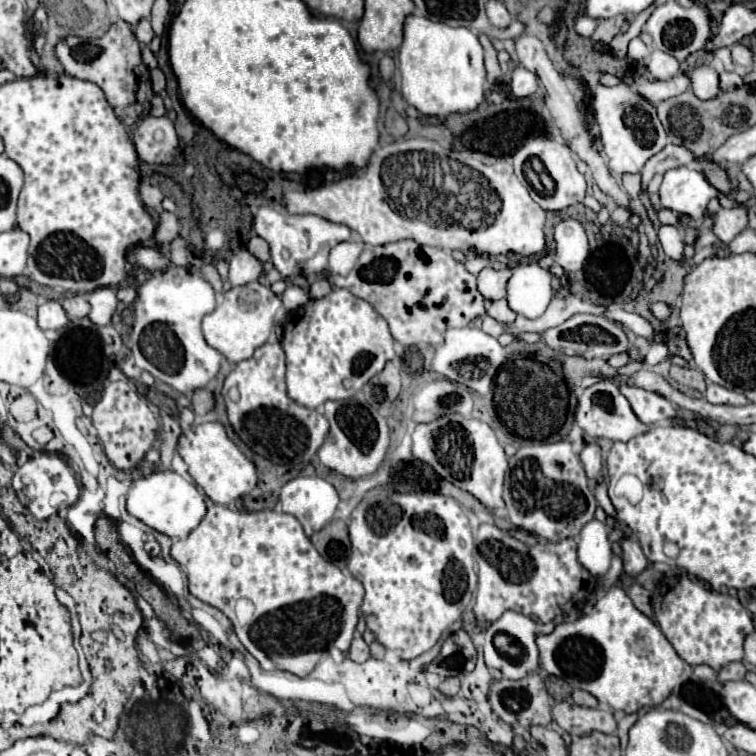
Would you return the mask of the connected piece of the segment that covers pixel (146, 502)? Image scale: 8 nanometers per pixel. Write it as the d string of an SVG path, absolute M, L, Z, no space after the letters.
M158 470L152 472L152 476L134 482L128 492L128 512L150 528L170 538L180 538L190 534L190 530L194 530L194 526L198 526L198 522L204 518L206 502L202 492L190 482L186 482L182 476L170 470Z

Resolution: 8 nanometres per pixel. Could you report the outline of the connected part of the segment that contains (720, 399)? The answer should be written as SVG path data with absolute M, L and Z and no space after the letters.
M708 384L704 398L712 404L732 404L732 406L744 406L748 404L748 398L744 394L738 394L734 390L728 390L718 384Z

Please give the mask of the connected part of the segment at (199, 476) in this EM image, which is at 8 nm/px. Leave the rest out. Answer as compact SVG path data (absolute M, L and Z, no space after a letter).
M206 422L186 430L178 440L178 452L188 464L194 482L206 492L212 502L228 504L230 500L250 494L258 484L256 464L244 452L240 452L240 448L228 438L226 428L220 422Z

